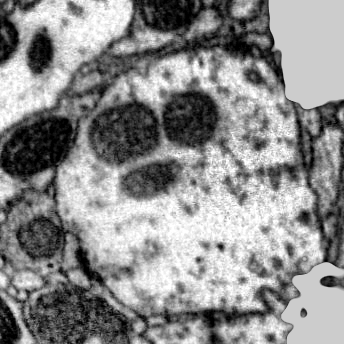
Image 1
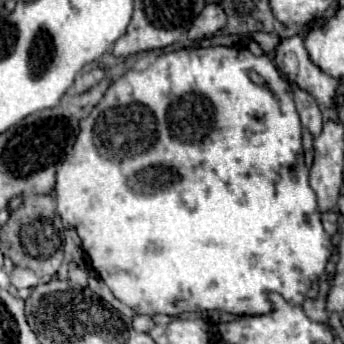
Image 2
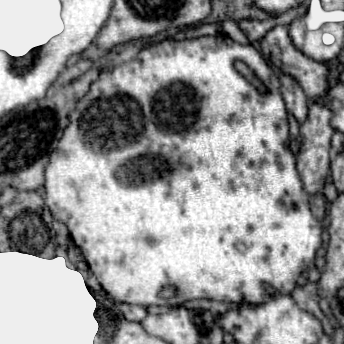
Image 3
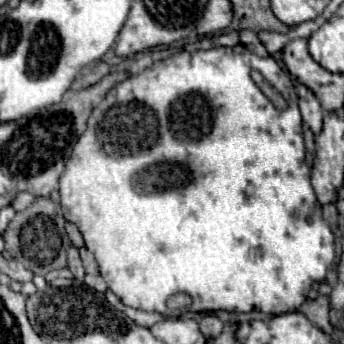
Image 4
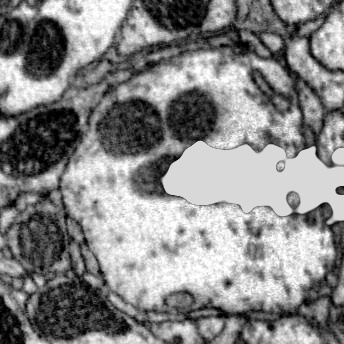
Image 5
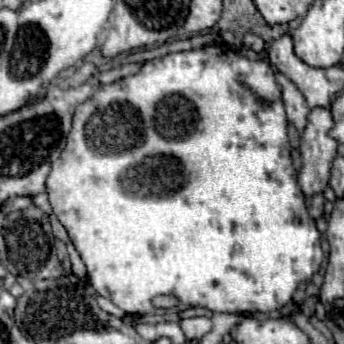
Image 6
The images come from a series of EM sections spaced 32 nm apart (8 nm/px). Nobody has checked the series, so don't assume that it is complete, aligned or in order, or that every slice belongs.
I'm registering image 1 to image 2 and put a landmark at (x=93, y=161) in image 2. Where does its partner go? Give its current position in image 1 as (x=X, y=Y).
(x=93, y=161)

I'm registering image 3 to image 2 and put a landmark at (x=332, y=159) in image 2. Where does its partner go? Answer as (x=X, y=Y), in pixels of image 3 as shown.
(x=318, y=146)

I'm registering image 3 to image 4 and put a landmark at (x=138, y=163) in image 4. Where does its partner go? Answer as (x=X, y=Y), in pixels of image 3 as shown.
(x=124, y=155)

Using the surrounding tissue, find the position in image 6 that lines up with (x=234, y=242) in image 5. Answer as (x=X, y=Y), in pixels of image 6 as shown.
(x=219, y=243)

